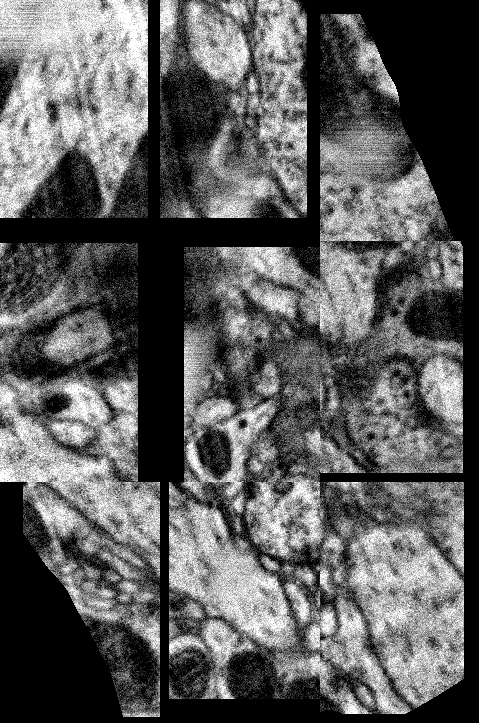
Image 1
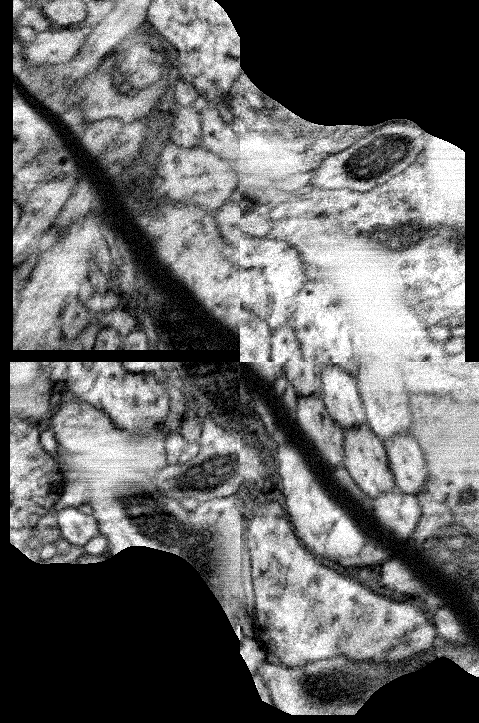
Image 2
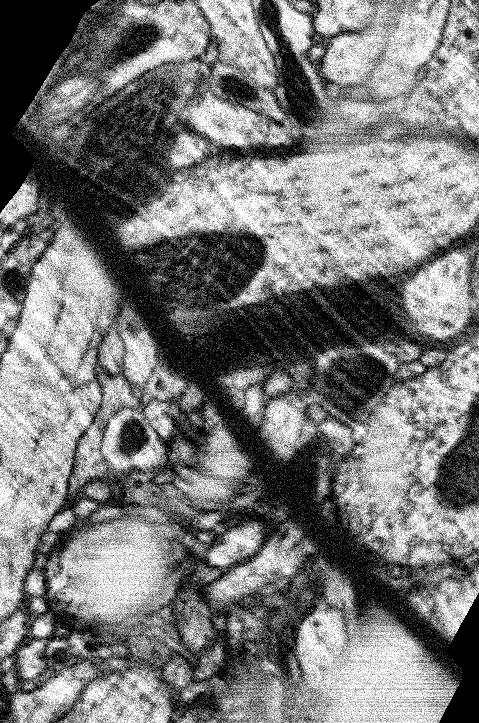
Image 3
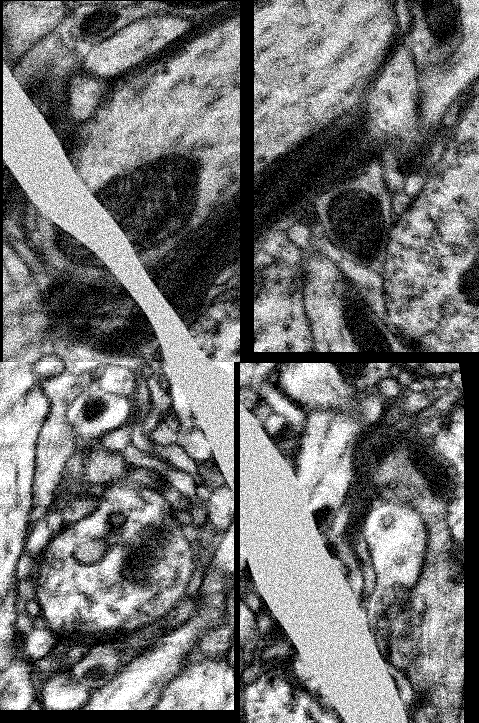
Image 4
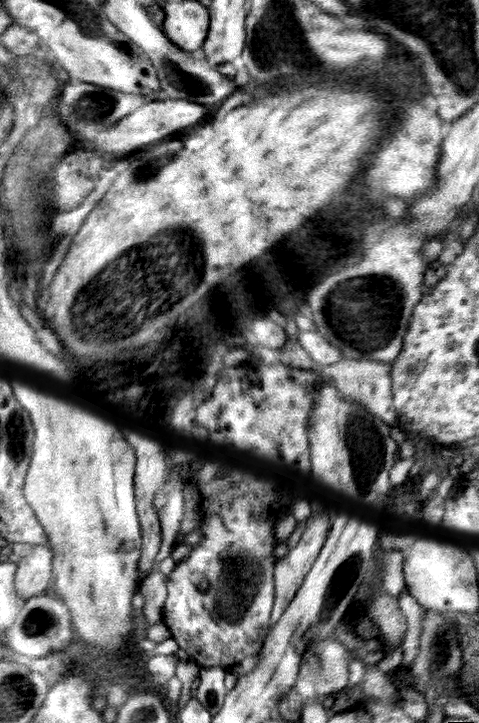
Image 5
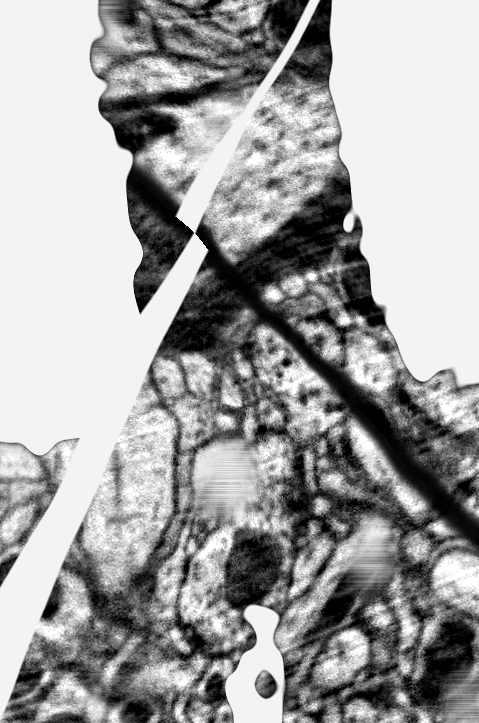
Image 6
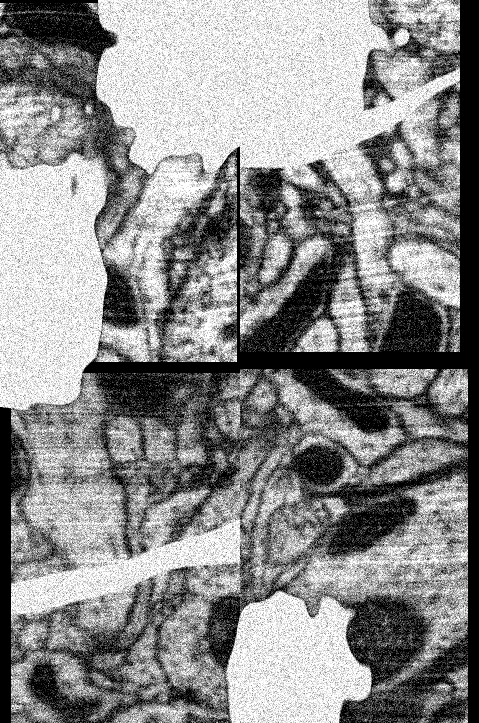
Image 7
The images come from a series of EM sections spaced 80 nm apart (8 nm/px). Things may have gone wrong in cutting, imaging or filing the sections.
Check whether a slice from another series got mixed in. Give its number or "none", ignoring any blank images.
2

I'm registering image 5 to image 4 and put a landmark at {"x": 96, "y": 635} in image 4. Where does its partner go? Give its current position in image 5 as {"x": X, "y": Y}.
{"x": 209, "y": 661}

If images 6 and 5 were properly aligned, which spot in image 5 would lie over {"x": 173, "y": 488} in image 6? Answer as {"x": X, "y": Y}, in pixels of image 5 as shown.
{"x": 134, "y": 522}

